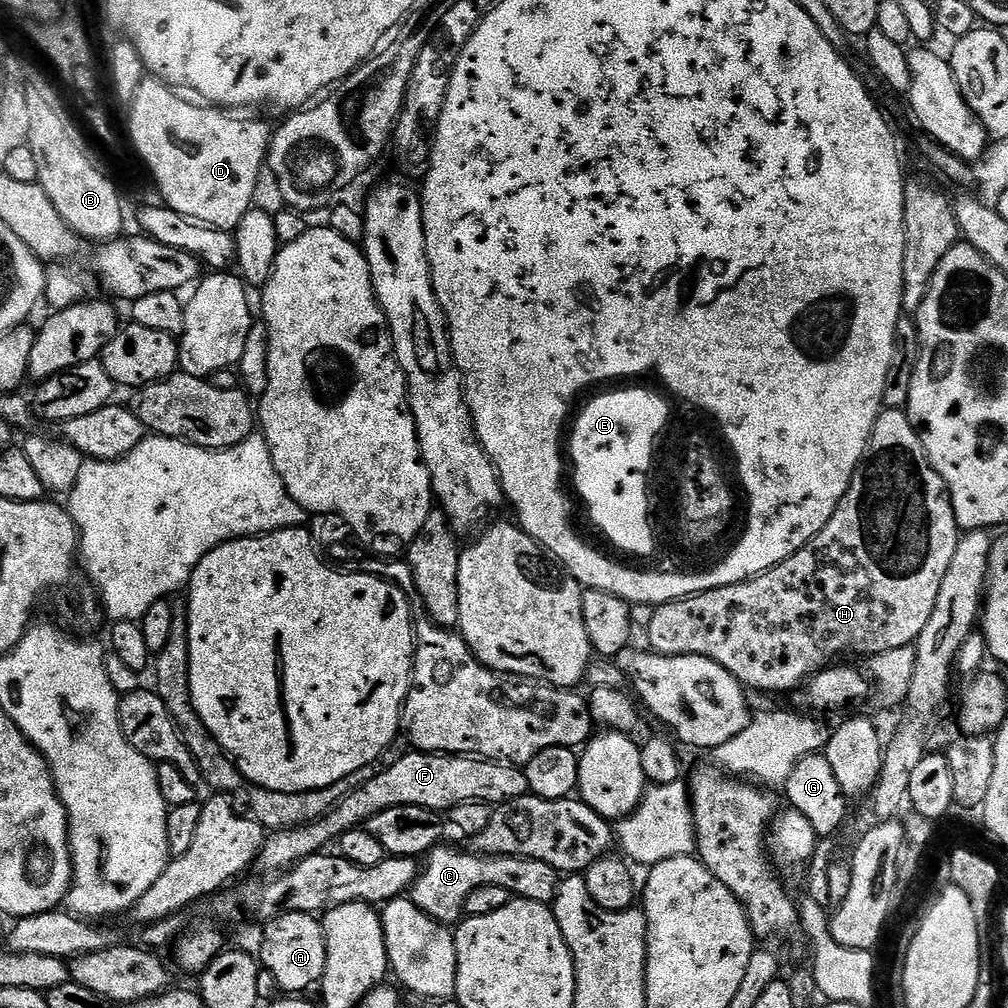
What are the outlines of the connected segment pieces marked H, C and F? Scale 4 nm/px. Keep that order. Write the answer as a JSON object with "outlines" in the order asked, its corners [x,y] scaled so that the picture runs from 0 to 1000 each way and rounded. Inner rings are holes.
{"outlines":[[[[877,405],[865,424],[865,430],[861,436],[861,447],[854,454],[853,461],[849,463],[849,469],[835,498],[831,498],[823,518],[819,518],[816,526],[803,540],[796,542],[796,546],[792,546],[784,554],[780,554],[772,562],[768,562],[755,571],[739,575],[737,579],[700,585],[664,599],[650,600],[647,604],[645,617],[641,621],[642,642],[658,651],[695,651],[701,655],[712,657],[712,661],[716,661],[742,685],[751,683],[754,687],[782,687],[785,683],[792,682],[794,678],[795,682],[811,667],[822,662],[826,657],[832,656],[829,655],[832,651],[864,653],[879,645],[891,645],[900,639],[908,640],[919,617],[923,617],[923,609],[927,609],[927,597],[931,597],[931,581],[935,581],[935,573],[938,573],[942,554],[946,554],[946,542],[950,542],[953,531],[954,525],[948,518],[944,495],[940,493],[937,475],[923,462],[909,422],[905,420],[900,408],[891,405]]],[[[434,839],[424,846],[413,876],[407,882],[407,891],[427,911],[436,917],[448,919],[460,909],[460,896],[474,879],[498,879],[509,890],[547,898],[556,881],[557,866],[542,855],[517,849],[481,849],[471,843],[459,845],[456,841]]],[[[407,744],[403,752],[391,756],[391,760],[377,762],[367,776],[359,776],[350,786],[340,790],[337,795],[321,809],[320,813],[313,813],[310,817],[305,817],[299,821],[285,821],[279,825],[270,825],[262,834],[262,840],[258,842],[256,850],[257,860],[262,860],[266,867],[277,867],[295,857],[297,853],[303,853],[309,849],[320,846],[321,839],[328,835],[336,834],[339,827],[343,827],[349,821],[364,818],[371,808],[379,808],[379,804],[387,804],[391,800],[415,800],[416,802],[426,802],[428,806],[434,808],[443,807],[450,800],[458,796],[470,796],[479,794],[481,798],[489,800],[500,798],[503,794],[509,794],[515,790],[525,789],[524,773],[519,761],[505,758],[498,754],[481,754],[474,750],[453,750],[451,748],[441,748],[438,746],[419,746]]]]}

